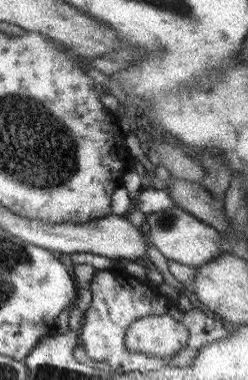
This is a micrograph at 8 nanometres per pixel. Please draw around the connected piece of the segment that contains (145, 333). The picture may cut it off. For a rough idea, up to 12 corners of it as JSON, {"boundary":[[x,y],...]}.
{"boundary":[[165,314],[125,330],[128,352],[172,357],[185,346],[185,327]]}

